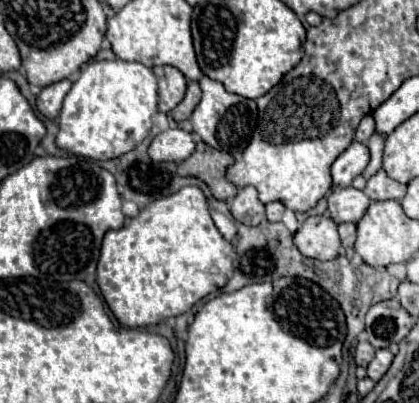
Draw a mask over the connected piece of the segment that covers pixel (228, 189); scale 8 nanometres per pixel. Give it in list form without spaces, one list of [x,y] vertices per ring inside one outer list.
[[[205,142],[197,144],[197,150],[179,164],[177,174],[181,176],[195,176],[199,180],[203,180],[213,196],[217,200],[229,200],[237,194],[237,186],[233,186],[227,178],[225,178],[225,170],[233,164],[233,156],[221,150],[215,150],[211,146],[207,146]]]

